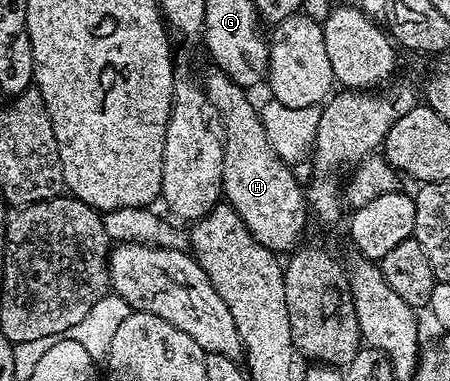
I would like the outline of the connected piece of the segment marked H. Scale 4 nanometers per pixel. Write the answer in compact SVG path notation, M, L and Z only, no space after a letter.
M211 69L202 75L202 86L207 106L220 118L219 130L222 132L224 156L222 157L222 181L224 182L223 198L228 206L233 207L246 221L246 229L250 229L252 236L262 245L266 245L277 253L288 253L305 238L304 226L310 223L308 210L308 197L302 183L296 180L296 175L291 166L274 153L274 145L270 145L270 137L266 137L266 129L260 120L257 104L252 104L252 99L247 90L239 87L226 73L218 69Z

